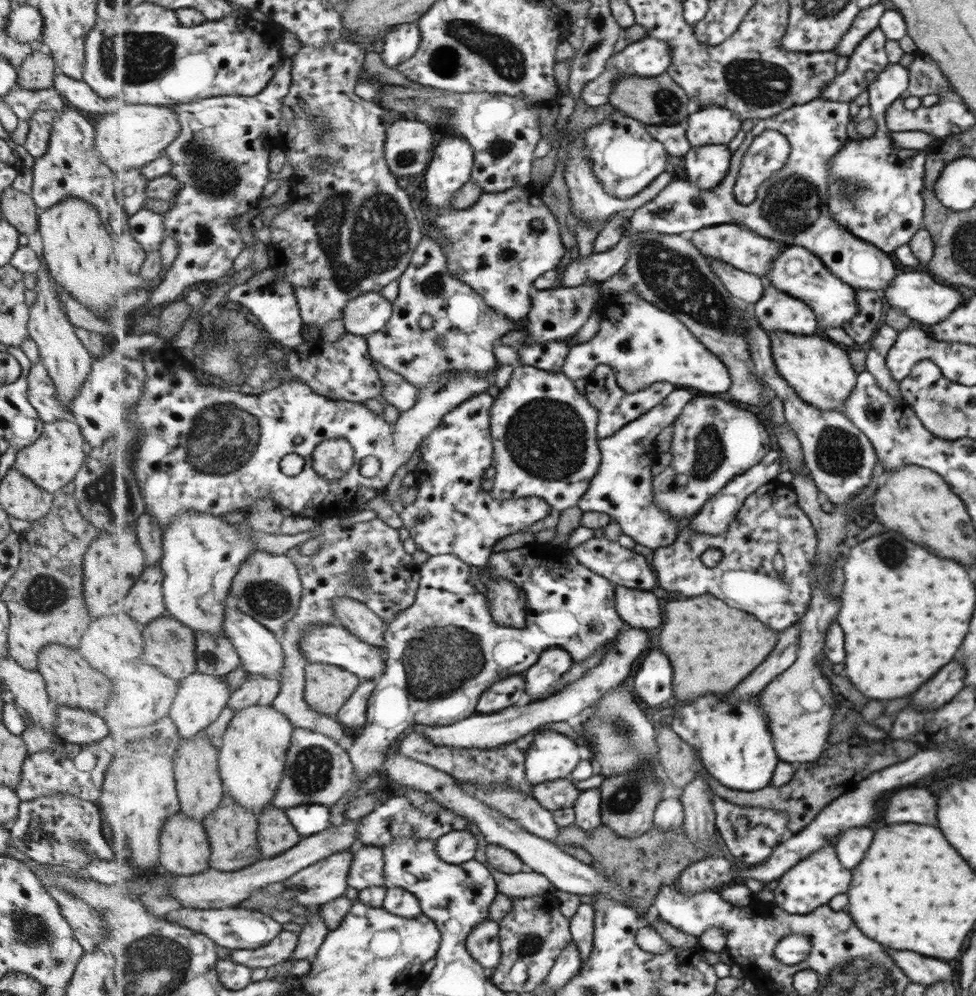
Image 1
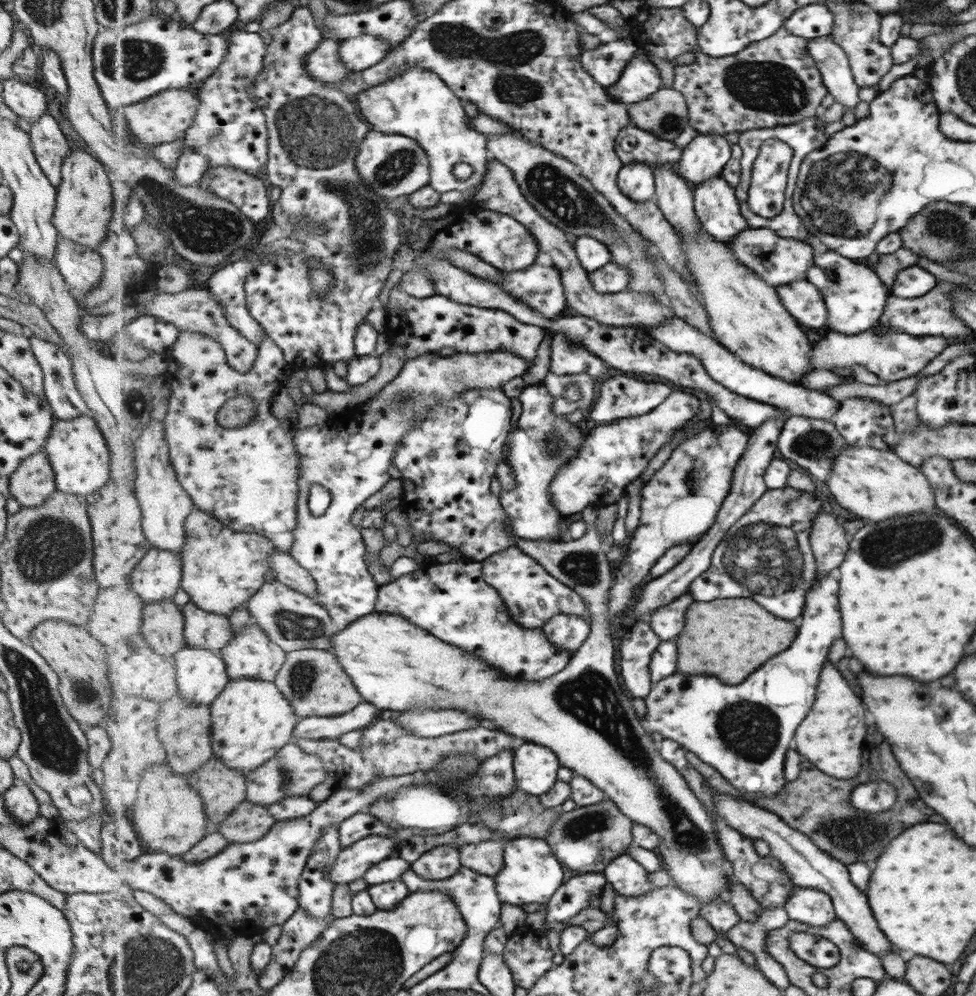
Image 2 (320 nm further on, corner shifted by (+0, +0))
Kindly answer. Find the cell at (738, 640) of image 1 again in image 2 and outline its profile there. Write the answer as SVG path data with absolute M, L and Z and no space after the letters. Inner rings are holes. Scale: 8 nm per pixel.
M715 600L711 604L695 602L691 606L691 612L687 612L687 632L679 636L679 672L687 674L713 674L721 680L727 680L727 684L741 684L749 674L753 674L761 664L765 664L769 658L777 656L785 648L789 648L791 640L796 638L797 626L789 620L781 620L767 612L763 606L759 606L755 600Z

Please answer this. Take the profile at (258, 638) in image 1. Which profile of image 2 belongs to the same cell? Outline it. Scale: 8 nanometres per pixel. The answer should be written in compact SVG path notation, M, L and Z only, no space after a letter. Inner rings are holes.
M195 508L186 518L186 546L182 555L182 588L199 608L229 616L233 610L249 602L265 584L269 559L277 551L266 536L255 532L237 532L218 517Z

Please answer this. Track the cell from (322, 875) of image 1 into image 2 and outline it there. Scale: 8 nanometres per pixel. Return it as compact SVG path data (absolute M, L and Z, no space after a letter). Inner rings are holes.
M371 835L363 838L363 840L359 840L358 843L353 844L351 847L343 849L341 855L338 856L334 868L330 872L332 881L338 885L364 878L370 868L373 868L376 864L387 860L391 856L397 855L399 849L397 845L399 845L399 840L389 838L389 836Z

